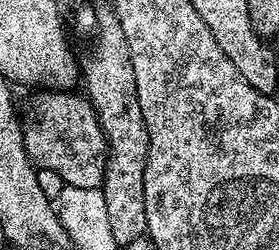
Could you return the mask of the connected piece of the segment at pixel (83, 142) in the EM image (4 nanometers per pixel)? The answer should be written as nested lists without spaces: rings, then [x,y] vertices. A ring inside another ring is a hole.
[[[57,88],[54,94],[41,94],[33,102],[33,118],[24,127],[25,151],[34,167],[54,170],[66,186],[100,190],[109,159],[109,145],[97,112],[88,97]]]

